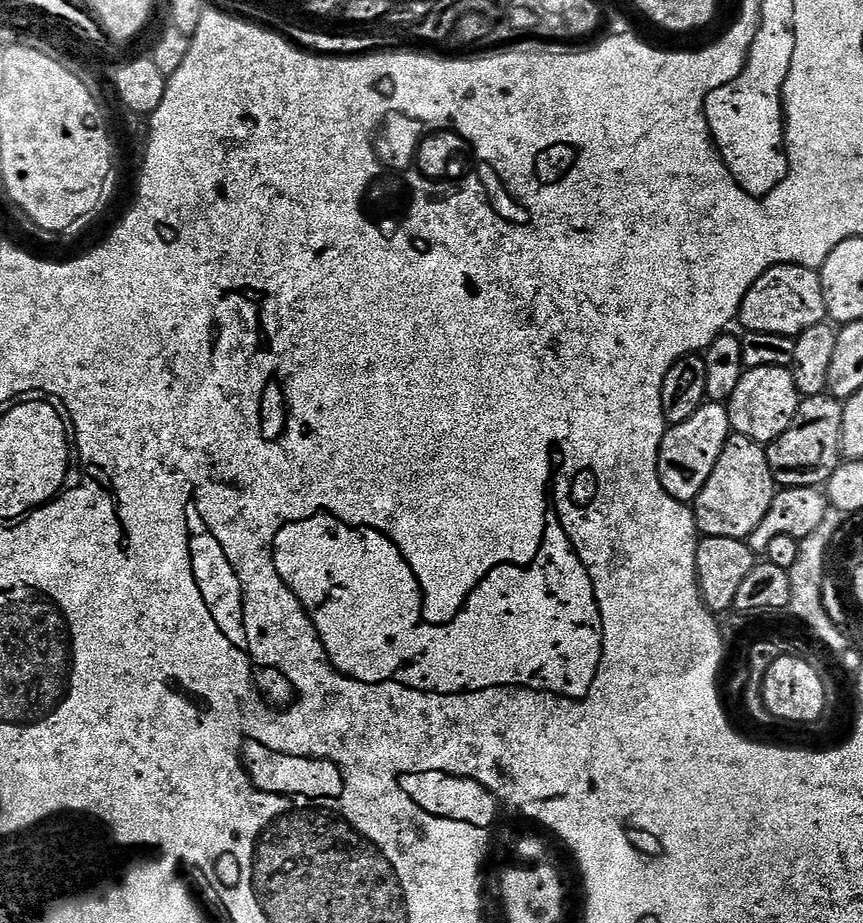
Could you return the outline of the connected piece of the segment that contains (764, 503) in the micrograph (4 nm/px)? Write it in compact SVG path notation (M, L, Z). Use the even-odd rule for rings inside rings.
M729 435L726 446L722 446L722 454L718 454L718 462L714 462L714 470L710 470L710 478L706 478L706 486L702 486L702 490L696 495L696 527L704 536L747 540L760 525L762 518L766 518L777 491L778 485L772 477L765 445L756 444L745 436Z

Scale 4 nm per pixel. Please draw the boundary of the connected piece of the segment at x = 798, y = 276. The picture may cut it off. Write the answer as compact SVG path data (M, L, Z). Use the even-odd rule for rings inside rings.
M779 264L766 270L762 278L750 286L740 307L738 324L744 332L765 332L795 338L810 330L810 326L825 323L827 314L819 271L797 264Z

